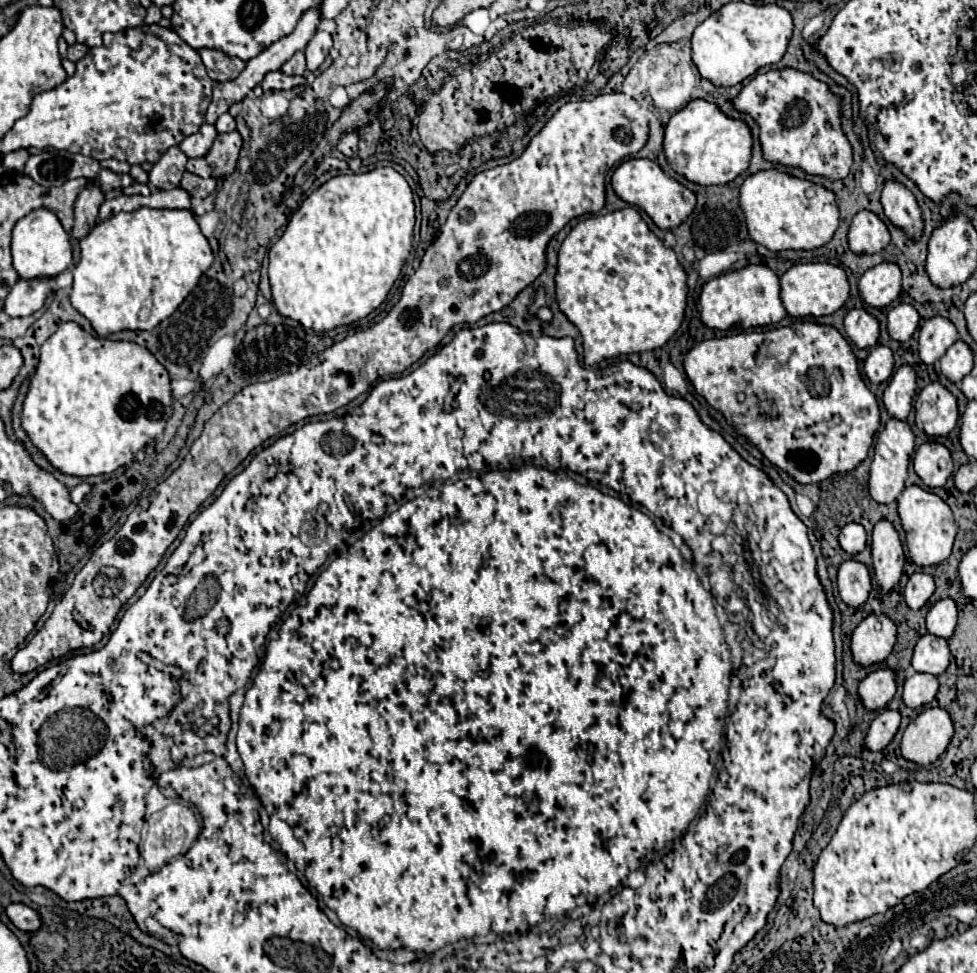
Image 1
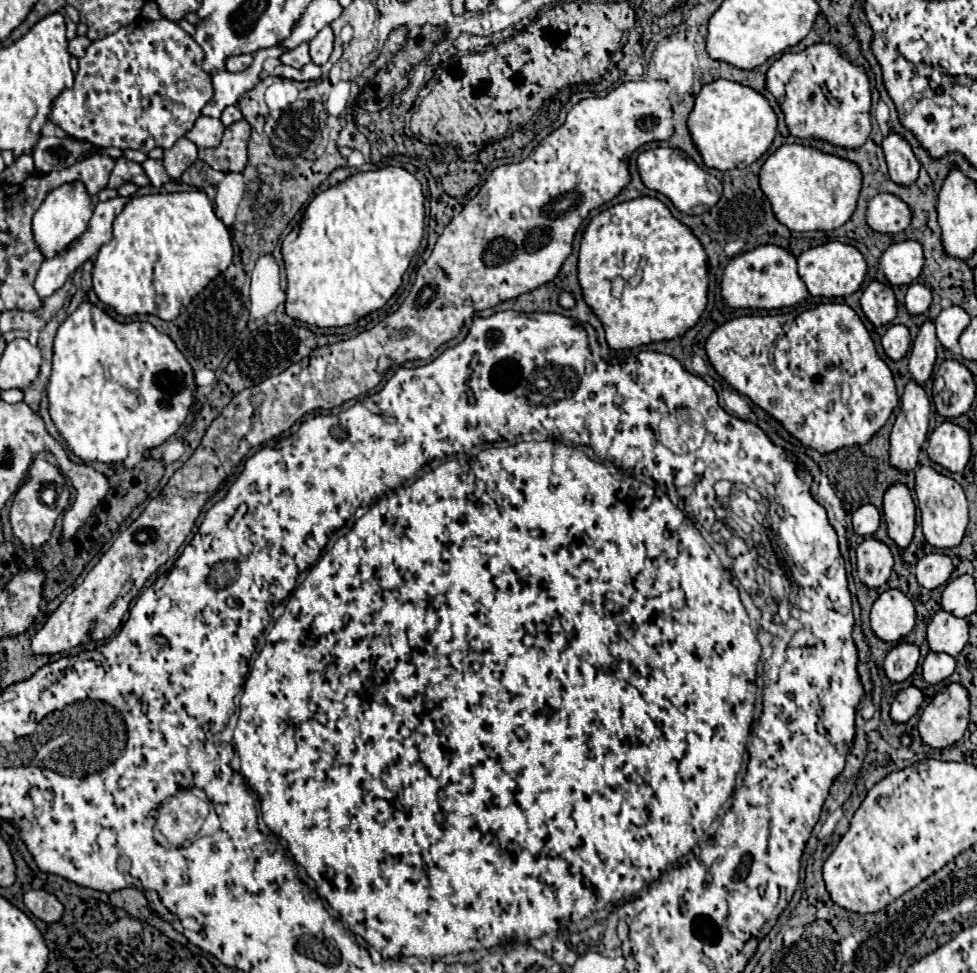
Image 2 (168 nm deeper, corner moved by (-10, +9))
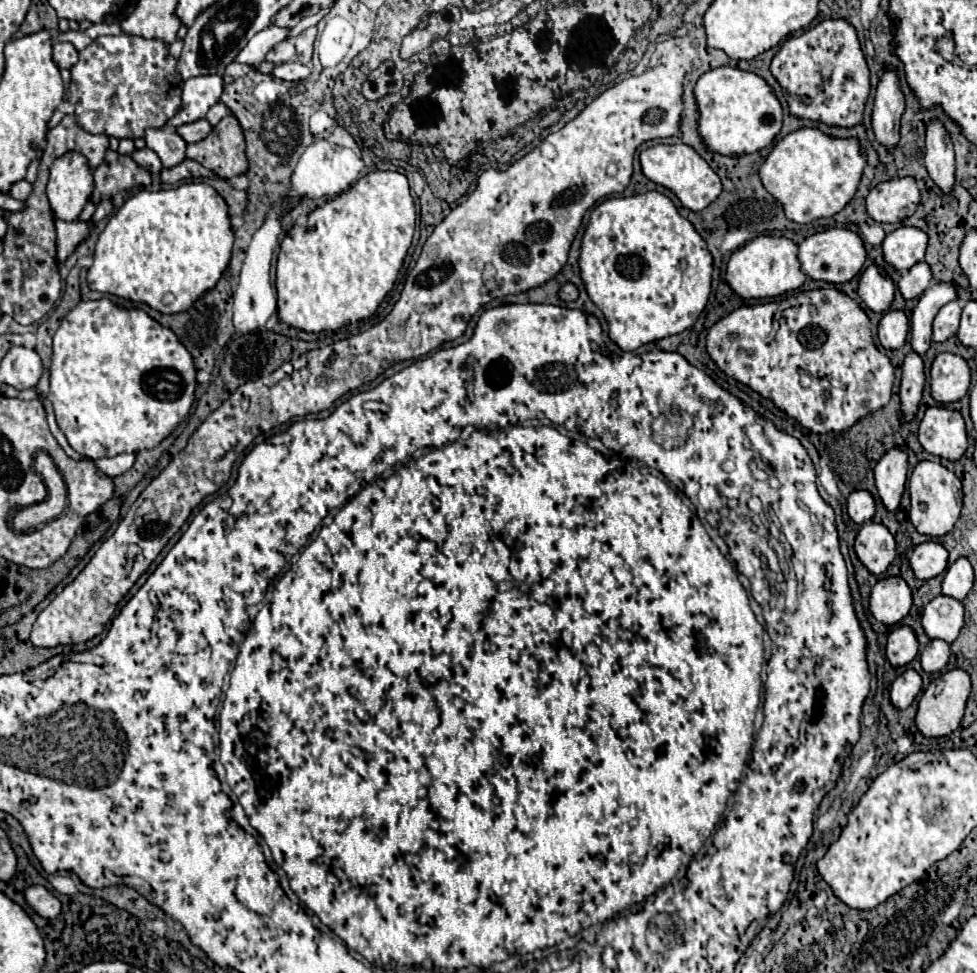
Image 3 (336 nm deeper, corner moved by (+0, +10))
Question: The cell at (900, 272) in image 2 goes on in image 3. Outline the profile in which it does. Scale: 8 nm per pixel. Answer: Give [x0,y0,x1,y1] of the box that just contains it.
[882,226,928,272]

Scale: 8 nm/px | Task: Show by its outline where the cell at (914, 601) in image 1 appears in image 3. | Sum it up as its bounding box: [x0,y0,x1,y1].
[910,542,948,580]

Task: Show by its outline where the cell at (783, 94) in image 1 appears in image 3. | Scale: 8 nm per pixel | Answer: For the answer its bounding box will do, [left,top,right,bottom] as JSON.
[770,18,870,126]

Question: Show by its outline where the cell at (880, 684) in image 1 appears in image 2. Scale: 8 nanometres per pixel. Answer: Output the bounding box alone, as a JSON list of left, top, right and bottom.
[884,643,920,683]

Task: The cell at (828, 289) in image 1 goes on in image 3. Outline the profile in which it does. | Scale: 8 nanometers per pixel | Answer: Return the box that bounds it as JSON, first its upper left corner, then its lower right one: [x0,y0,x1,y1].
[798,228,866,284]

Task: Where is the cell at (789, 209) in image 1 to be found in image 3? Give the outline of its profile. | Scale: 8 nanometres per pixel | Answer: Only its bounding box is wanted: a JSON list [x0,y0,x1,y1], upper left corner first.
[760,128,866,224]

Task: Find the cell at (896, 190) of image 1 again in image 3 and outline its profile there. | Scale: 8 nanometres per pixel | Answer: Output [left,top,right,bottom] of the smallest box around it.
[872,70,904,148]

